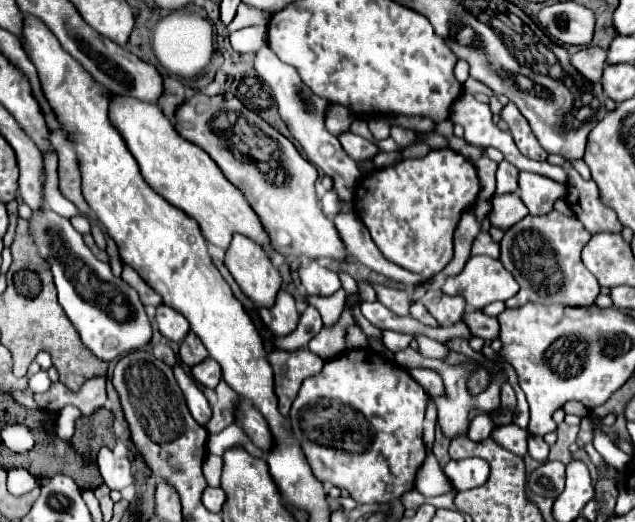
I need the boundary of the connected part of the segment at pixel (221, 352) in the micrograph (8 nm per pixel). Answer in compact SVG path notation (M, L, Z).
M25 16L23 38L25 52L39 72L43 92L75 142L81 162L83 198L93 214L105 224L109 236L117 242L119 256L125 264L131 264L131 268L135 268L157 294L161 294L163 304L187 318L191 332L201 338L209 356L219 362L223 380L267 418L271 428L275 428L275 436L291 436L283 424L285 418L277 408L273 370L265 358L257 326L213 264L197 222L149 188L123 138L109 122L109 92L97 86L91 74L59 46L57 38L41 24L41 20Z

